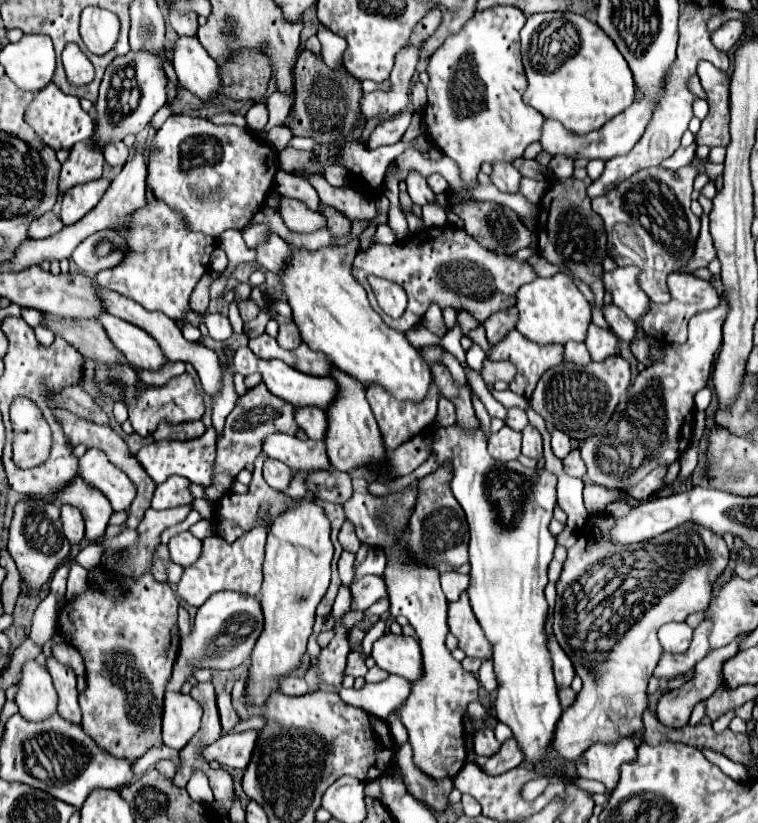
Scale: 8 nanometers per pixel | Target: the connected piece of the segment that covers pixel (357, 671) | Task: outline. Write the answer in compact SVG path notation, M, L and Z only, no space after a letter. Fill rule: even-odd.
M350 652L350 654L348 654L348 666L346 666L346 674L350 674L350 676L358 678L358 676L366 676L366 672L368 672L368 668L364 666L362 656L360 656L358 652Z

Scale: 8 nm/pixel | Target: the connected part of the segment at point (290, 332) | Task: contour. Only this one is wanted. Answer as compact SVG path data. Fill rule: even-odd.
M282 322L280 324L280 330L278 330L278 344L286 350L294 350L296 346L302 344L302 338L300 338L300 332L296 328L294 322Z

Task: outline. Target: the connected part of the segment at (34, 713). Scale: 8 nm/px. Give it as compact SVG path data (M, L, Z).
M28 660L22 666L16 704L20 708L20 714L32 722L44 720L56 712L58 696L52 686L52 678L36 660Z

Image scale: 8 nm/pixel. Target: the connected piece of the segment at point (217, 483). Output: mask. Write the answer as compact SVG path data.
M258 384L256 388L248 390L246 396L238 398L236 408L230 412L230 416L226 418L226 426L224 426L224 434L218 440L218 456L216 456L216 464L214 464L214 480L210 486L204 488L206 498L216 502L220 500L220 496L224 496L224 492L230 492L234 478L238 476L238 472L246 466L246 450L250 452L258 452L262 448L262 440L264 436L272 434L272 432L284 432L284 434L296 434L298 424L294 422L294 406L288 404L286 400L280 400L278 396L274 396L272 392L268 392L268 388L264 384Z

